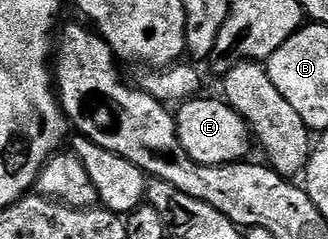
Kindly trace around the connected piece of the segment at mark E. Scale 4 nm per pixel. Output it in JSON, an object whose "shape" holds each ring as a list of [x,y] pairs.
{"shape":[[[195,96],[183,101],[176,110],[178,139],[196,164],[205,166],[229,166],[243,161],[252,150],[252,135],[249,126],[224,100]]]}

